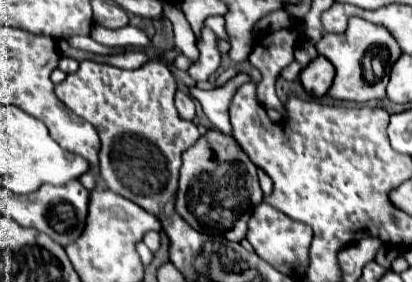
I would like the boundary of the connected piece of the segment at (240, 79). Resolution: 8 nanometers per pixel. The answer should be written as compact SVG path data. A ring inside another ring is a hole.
M236 74L234 78L230 78L226 84L212 88L212 90L200 90L200 88L191 87L190 93L194 98L198 98L198 102L202 104L204 114L210 118L210 122L224 134L232 136L232 126L230 126L230 102L236 94L236 90L244 84L250 82L248 74Z

